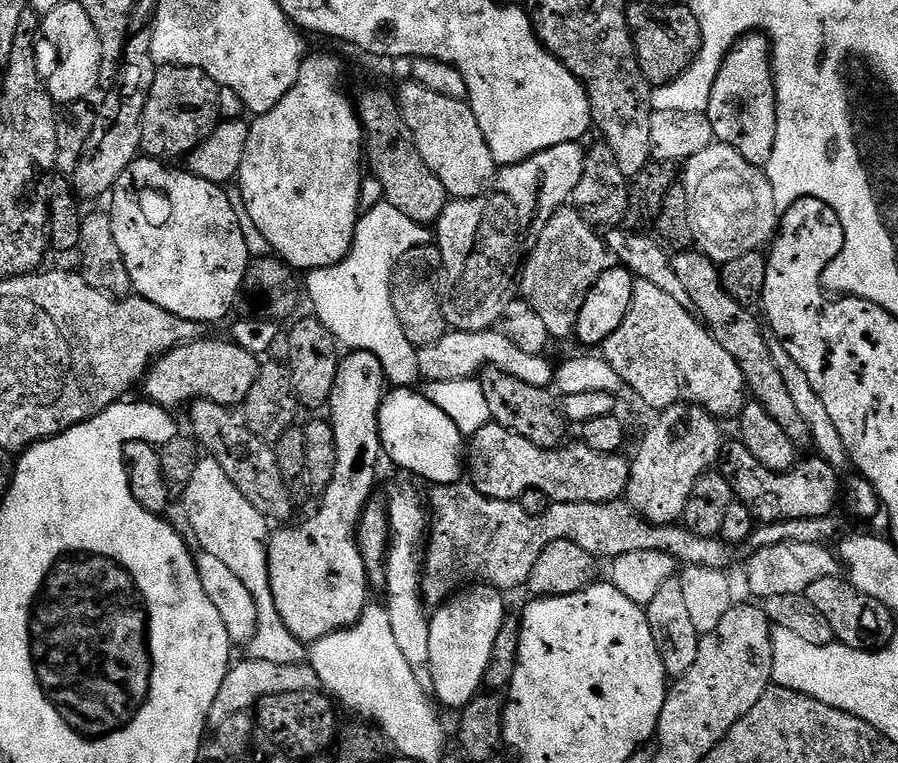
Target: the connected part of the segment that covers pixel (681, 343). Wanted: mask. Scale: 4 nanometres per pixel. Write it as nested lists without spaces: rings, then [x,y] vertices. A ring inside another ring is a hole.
[[[668,296],[661,300],[642,297],[640,305],[629,311],[626,322],[602,345],[605,362],[614,366],[621,381],[627,387],[629,384],[648,408],[663,410],[675,404],[698,404],[717,418],[739,417],[746,403],[746,385],[738,362],[681,304]]]

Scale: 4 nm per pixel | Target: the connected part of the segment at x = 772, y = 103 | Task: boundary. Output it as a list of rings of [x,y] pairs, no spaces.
[[[763,34],[743,36],[737,44],[728,51],[727,58],[718,70],[718,78],[714,78],[714,86],[710,94],[707,117],[712,126],[712,135],[719,143],[733,146],[744,144],[767,145],[774,136],[774,116],[776,110],[776,81],[772,78],[772,50],[770,41]]]

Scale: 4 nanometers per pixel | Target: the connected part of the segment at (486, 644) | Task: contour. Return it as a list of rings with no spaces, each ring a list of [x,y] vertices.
[[[468,586],[457,591],[451,599],[431,613],[428,621],[430,626],[428,669],[432,675],[431,689],[441,705],[444,703],[448,708],[462,710],[481,691],[496,639],[506,628],[504,596],[505,593],[499,588]]]

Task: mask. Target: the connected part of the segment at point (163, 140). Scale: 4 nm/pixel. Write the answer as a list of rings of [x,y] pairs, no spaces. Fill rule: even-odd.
[[[164,66],[148,88],[148,101],[140,116],[138,144],[145,157],[161,162],[186,158],[221,123],[220,90],[201,68]]]

